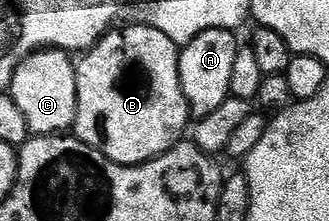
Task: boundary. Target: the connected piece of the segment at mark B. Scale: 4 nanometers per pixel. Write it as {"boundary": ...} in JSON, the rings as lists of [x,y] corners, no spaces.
{"boundary":[[[139,21],[132,27],[119,27],[107,32],[94,47],[90,48],[82,56],[83,60],[78,60],[75,76],[77,77],[77,105],[75,106],[75,126],[73,135],[87,146],[101,152],[109,161],[120,163],[126,167],[136,167],[139,163],[148,163],[150,159],[156,159],[158,155],[164,155],[166,151],[171,150],[176,143],[184,138],[183,130],[189,127],[189,112],[187,102],[185,101],[185,93],[181,89],[181,77],[179,76],[179,53],[180,48],[173,41],[169,41],[169,37],[165,37],[165,33],[161,33],[161,29],[147,26],[146,22]]]}

